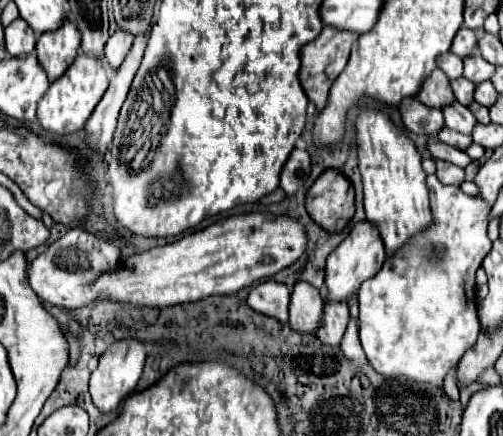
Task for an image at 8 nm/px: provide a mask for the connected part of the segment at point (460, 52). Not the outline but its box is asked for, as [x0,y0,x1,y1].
[450,27,478,59]

